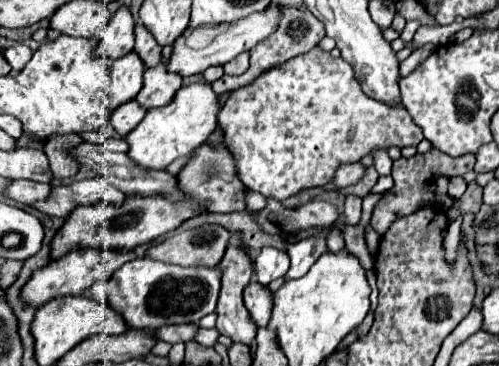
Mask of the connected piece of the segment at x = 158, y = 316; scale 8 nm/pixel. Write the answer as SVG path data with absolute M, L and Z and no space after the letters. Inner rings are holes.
M138 258L126 262L106 282L96 282L86 296L92 300L106 298L110 306L126 320L130 328L162 328L166 324L198 324L198 320L216 308L220 292L218 268L182 268L174 264Z

